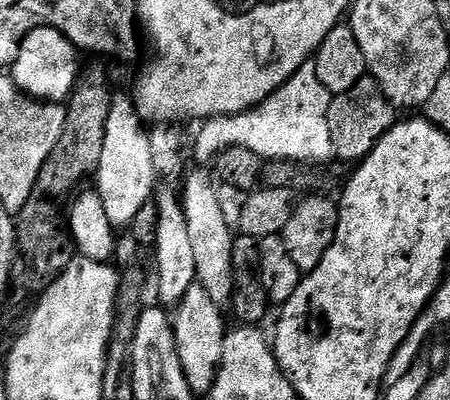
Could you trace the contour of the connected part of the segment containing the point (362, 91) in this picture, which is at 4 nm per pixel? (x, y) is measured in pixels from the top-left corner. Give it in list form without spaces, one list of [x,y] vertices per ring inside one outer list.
[[[372,77],[360,79],[347,93],[334,95],[329,106],[329,128],[333,142],[333,154],[350,165],[369,156],[377,142],[398,122],[399,111],[383,93],[381,84]]]

